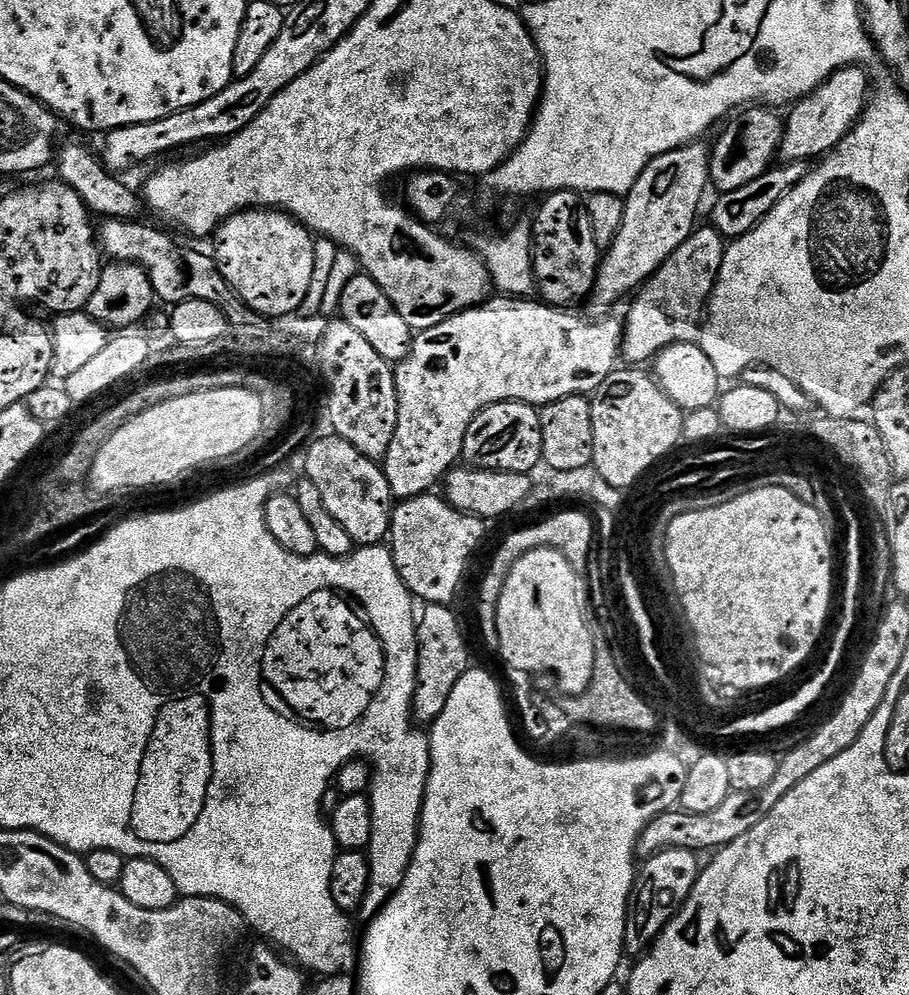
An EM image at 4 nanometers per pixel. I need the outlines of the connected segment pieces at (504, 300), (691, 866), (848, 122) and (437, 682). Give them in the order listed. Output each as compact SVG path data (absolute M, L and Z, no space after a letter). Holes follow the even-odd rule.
M503 294L495 298L477 304L475 308L465 308L458 315L446 318L446 322L430 326L430 330L415 333L408 357L395 365L398 430L394 430L394 442L390 442L382 467L397 501L431 493L435 489L432 487L435 484L437 487L457 467L464 454L466 430L484 408L502 404L505 400L543 406L558 398L591 394L618 367L625 323L620 316L575 316L572 313L575 311L558 308L536 298Z
M670 848L647 857L636 873L634 899L630 904L628 925L624 935L624 947L629 953L643 953L651 949L664 927L680 912L690 898L702 871L702 860L689 848ZM644 948L644 949L643 949Z
M860 66L842 68L834 73L815 92L797 100L792 113L787 113L784 134L778 153L784 164L819 161L837 148L848 137L848 133L860 120L860 115L870 103L868 76Z
M430 604L423 610L425 612L419 613L416 629L416 693L412 711L421 725L430 726L440 717L442 710L446 710L446 702L450 702L450 690L454 690L458 678L462 678L462 674L468 671L470 661L468 661L468 640L460 629L459 618L451 612L453 609L447 604Z

